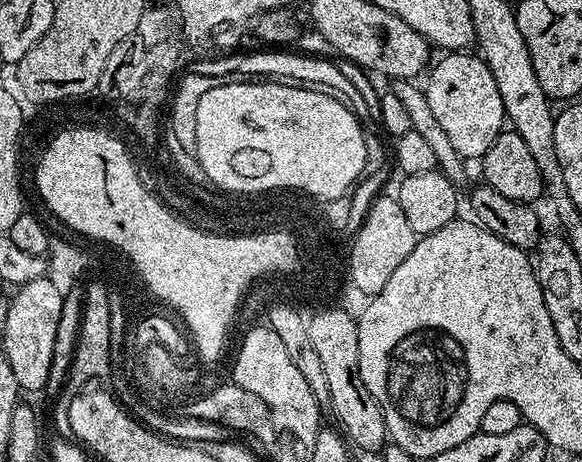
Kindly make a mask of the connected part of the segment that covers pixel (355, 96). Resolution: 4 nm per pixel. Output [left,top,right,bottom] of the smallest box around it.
[187,49,378,133]

